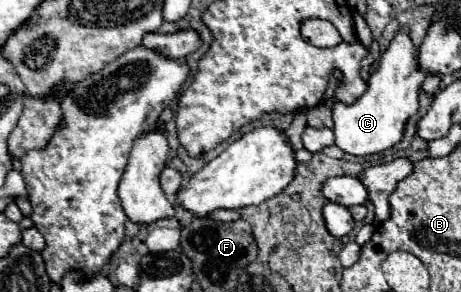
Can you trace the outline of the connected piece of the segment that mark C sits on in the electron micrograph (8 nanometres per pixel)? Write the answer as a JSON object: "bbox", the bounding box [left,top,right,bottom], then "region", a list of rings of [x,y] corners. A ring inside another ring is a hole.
{"bbox":[334,30,424,156],"region":[[[402,30],[394,36],[388,50],[380,58],[380,68],[368,78],[368,90],[358,98],[356,104],[346,106],[334,104],[334,134],[336,146],[352,156],[370,156],[396,146],[402,136],[406,122],[418,112],[418,92],[424,82],[424,72],[418,68],[414,46],[408,34]]]}

